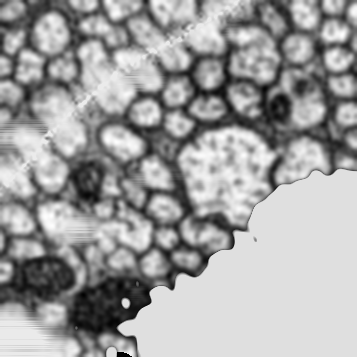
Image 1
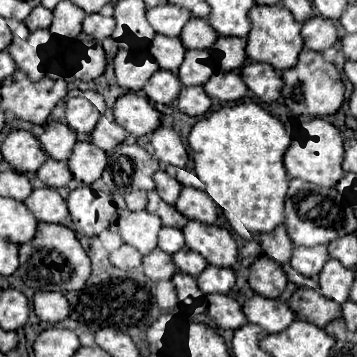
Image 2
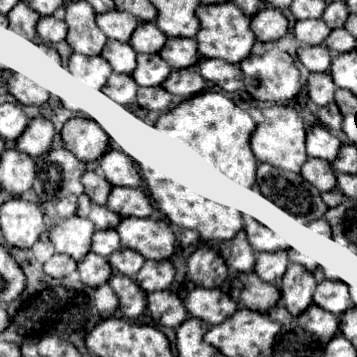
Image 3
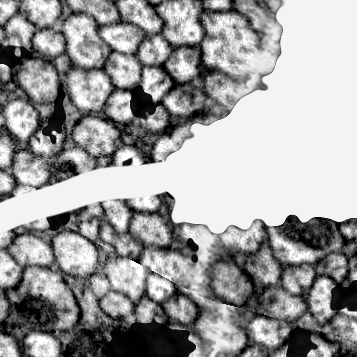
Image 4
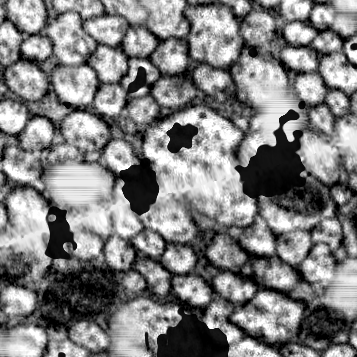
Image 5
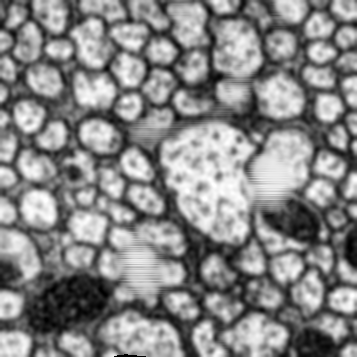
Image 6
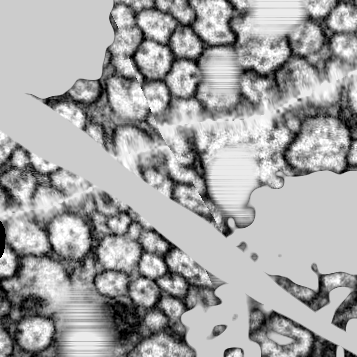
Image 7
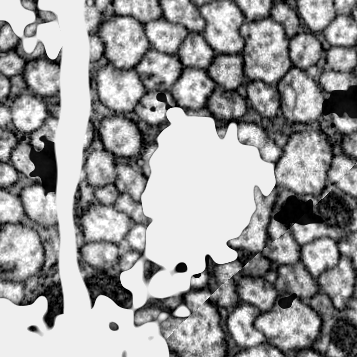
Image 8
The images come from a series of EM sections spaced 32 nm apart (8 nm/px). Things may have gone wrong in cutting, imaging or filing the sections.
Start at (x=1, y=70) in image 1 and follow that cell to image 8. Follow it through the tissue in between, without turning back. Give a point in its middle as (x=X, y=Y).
(x=9, y=37)

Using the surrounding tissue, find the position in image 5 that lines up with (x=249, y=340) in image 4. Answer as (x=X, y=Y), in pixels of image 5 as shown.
(x=214, y=294)

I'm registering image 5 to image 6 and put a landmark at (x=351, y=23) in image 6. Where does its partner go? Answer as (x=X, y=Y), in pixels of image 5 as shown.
(x=326, y=2)

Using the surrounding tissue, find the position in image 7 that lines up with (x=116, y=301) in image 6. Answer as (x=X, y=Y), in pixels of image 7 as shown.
(x=150, y=327)

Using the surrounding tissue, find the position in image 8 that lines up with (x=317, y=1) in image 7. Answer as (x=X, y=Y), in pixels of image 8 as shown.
(x=317, y=14)

